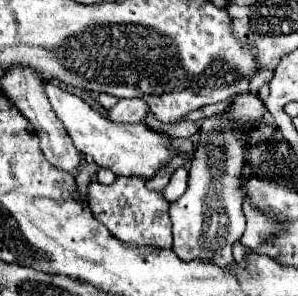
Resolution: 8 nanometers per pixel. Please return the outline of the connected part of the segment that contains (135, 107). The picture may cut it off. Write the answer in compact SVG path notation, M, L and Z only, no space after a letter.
M118 99L118 103L108 111L108 119L116 123L140 123L148 115L150 107L142 99Z

